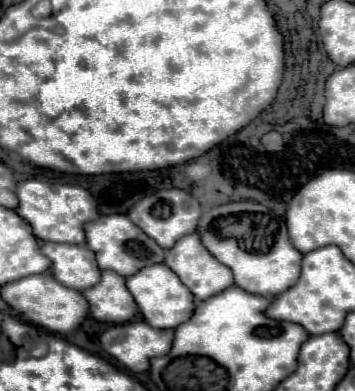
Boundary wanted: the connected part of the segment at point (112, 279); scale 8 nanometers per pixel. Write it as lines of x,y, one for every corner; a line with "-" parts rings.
102,271
100,281
82,291
90,303
90,317
100,323
126,323
136,315
136,303
126,291
124,277
114,271

